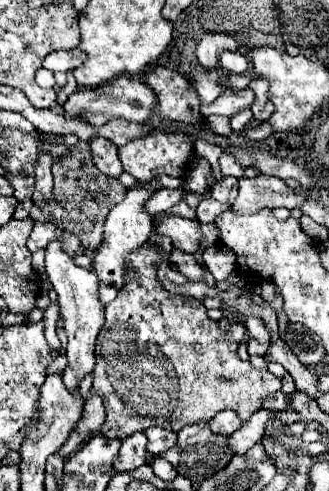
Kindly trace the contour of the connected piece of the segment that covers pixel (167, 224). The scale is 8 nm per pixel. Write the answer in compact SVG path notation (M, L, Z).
M166 215L162 219L154 221L154 229L160 235L166 235L172 239L172 245L184 253L198 251L198 243L202 239L198 221L184 219L180 215Z

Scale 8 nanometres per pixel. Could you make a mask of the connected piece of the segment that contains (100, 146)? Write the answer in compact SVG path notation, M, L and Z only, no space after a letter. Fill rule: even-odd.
M92 139L90 147L92 147L94 163L100 171L104 171L110 177L122 175L124 169L122 169L122 163L118 159L118 147L114 143L110 143L108 139Z

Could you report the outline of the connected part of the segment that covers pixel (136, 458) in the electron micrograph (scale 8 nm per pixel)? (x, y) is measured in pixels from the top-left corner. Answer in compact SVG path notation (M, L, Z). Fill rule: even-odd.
M134 433L122 441L120 455L114 463L116 471L134 471L136 467L146 463L148 457L148 437L146 433Z

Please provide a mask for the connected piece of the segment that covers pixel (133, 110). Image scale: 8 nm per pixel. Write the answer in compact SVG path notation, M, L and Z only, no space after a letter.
M122 75L96 89L82 89L72 93L64 103L64 111L66 115L82 115L88 123L94 123L94 125L102 125L114 115L122 115L124 119L130 119L134 123L146 123L152 117L156 105L158 105L156 93L146 83L138 81L136 77Z

